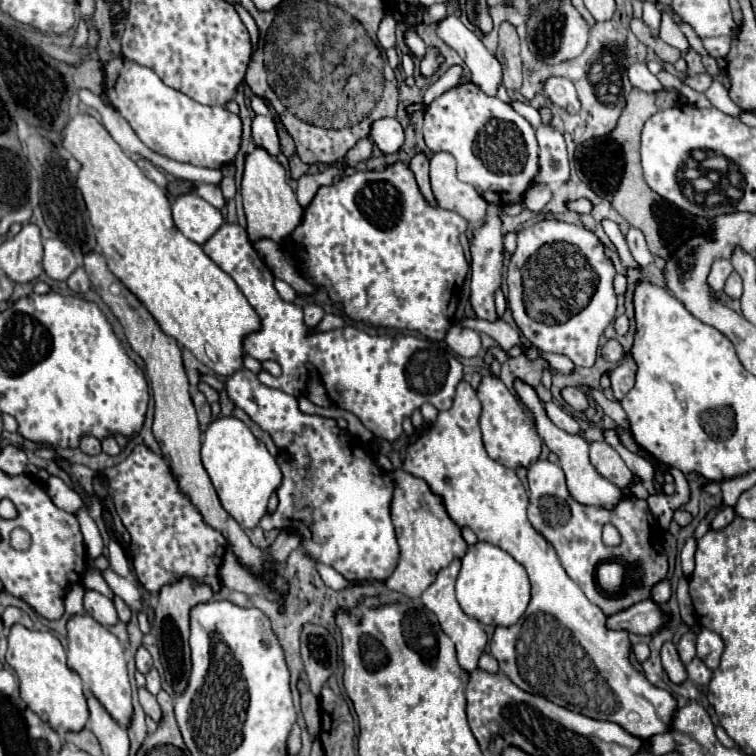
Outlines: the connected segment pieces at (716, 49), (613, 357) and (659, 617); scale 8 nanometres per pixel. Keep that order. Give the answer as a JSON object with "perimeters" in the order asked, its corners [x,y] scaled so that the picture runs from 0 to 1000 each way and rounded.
{"perimeters":[[[[943,48],[943,50],[930,50],[930,63],[935,66],[938,74],[951,74],[962,71],[967,63],[967,50],[964,48]]],[[[803,450],[803,455],[795,460],[795,471],[803,479],[819,479],[824,474],[824,460],[819,450]]],[[[848,794],[829,807],[803,817],[803,828],[813,833],[832,833],[837,839],[864,839],[888,820],[888,812],[877,810],[864,794]]]]}

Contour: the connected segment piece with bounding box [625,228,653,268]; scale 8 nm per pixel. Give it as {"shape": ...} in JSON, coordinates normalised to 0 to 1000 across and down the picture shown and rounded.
{"shape":[[[832,302],[832,307],[829,307],[827,315],[829,315],[832,331],[835,331],[837,341],[843,344],[843,349],[845,349],[848,354],[856,354],[856,352],[864,347],[864,336],[858,333],[858,328],[856,328],[856,323],[853,323],[851,307],[843,304],[843,302]]]}

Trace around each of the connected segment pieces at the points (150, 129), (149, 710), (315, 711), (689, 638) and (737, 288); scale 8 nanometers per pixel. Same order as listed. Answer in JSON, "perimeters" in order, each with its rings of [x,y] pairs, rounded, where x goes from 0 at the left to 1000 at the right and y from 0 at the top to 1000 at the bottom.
{"perimeters":[[[[152,77],[139,85],[139,122],[147,140],[173,164],[184,185],[202,201],[234,214],[269,222],[292,222],[311,212],[319,185],[319,159],[298,140],[271,140],[213,108],[213,103],[168,77]]],[[[184,910],[184,929],[187,929],[194,947],[200,947],[205,955],[213,952],[213,937],[210,937],[205,921],[194,910]]],[[[396,902],[393,910],[396,910],[396,915],[398,915],[398,939],[401,939],[401,947],[403,947],[403,955],[406,955],[409,971],[411,971],[414,976],[419,976],[422,963],[425,963],[422,926],[409,915],[409,910],[406,910],[401,902]]],[[[909,836],[901,841],[898,852],[896,852],[896,860],[898,860],[898,868],[901,868],[901,876],[903,878],[911,878],[917,870],[919,870],[919,839],[917,836]]],[[[970,360],[970,362],[962,368],[956,386],[959,386],[964,394],[980,394],[980,370],[978,370],[978,362],[975,362],[975,360]]]]}

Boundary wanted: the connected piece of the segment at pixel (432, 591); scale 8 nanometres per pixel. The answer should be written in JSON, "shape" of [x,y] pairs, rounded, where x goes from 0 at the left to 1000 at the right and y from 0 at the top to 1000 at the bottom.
{"shape":[[[607,738],[599,741],[591,751],[586,751],[586,754],[578,759],[575,770],[560,783],[557,796],[560,796],[562,804],[573,807],[573,812],[581,817],[583,833],[599,847],[599,852],[602,852],[602,857],[604,857],[607,881],[610,881],[612,886],[620,886],[620,889],[623,889],[623,886],[631,884],[631,873],[634,873],[634,868],[639,865],[639,860],[642,860],[642,854],[644,854],[644,839],[642,839],[636,823],[631,823],[628,817],[618,815],[618,812],[610,807],[610,802],[607,802],[607,796],[604,796],[604,791],[602,791],[602,762],[607,759],[607,751],[610,751],[610,741],[607,741]]]}

